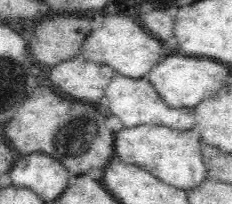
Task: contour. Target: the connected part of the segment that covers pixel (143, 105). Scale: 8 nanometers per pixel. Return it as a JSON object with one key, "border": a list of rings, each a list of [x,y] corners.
{"border":[[[115,74],[107,85],[104,95],[109,100],[111,114],[118,116],[125,128],[151,124],[168,126],[171,130],[191,130],[196,126],[195,107],[173,108],[167,106],[159,93],[152,87],[147,76],[141,78],[129,78],[122,74]]]}

